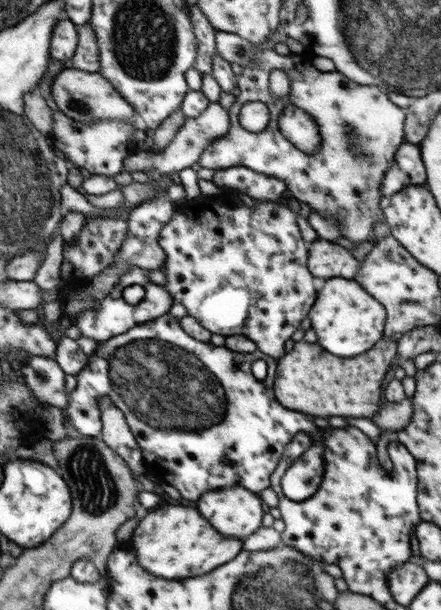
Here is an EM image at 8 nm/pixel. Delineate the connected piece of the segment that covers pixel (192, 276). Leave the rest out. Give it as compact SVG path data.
M258 201L252 206L224 210L224 216L202 218L190 216L190 206L184 204L182 210L175 210L172 219L160 231L158 245L166 254L162 272L166 274L164 288L170 292L174 303L182 304L188 315L200 320L202 302L220 292L220 298L230 300L230 304L220 306L220 322L199 322L210 332L220 332L222 336L242 334L256 344L257 349L272 358L282 358L286 354L286 340L300 328L308 310L316 300L315 276L307 267L310 242L302 239L296 223L296 213L289 205L280 201Z

